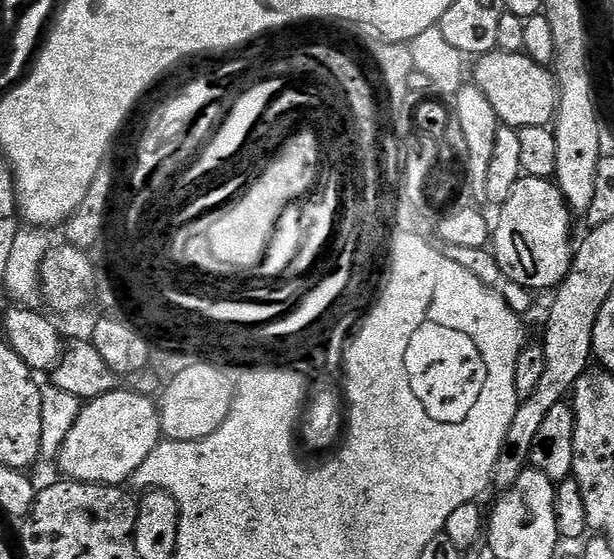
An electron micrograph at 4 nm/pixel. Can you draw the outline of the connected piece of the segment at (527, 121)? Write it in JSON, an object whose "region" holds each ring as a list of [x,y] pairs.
{"region":[[[500,50],[476,57],[474,64],[477,65],[471,68],[472,83],[487,94],[487,102],[495,106],[495,114],[501,119],[502,125],[519,129],[554,123],[559,93],[554,73],[546,65],[536,64],[524,54]]]}

